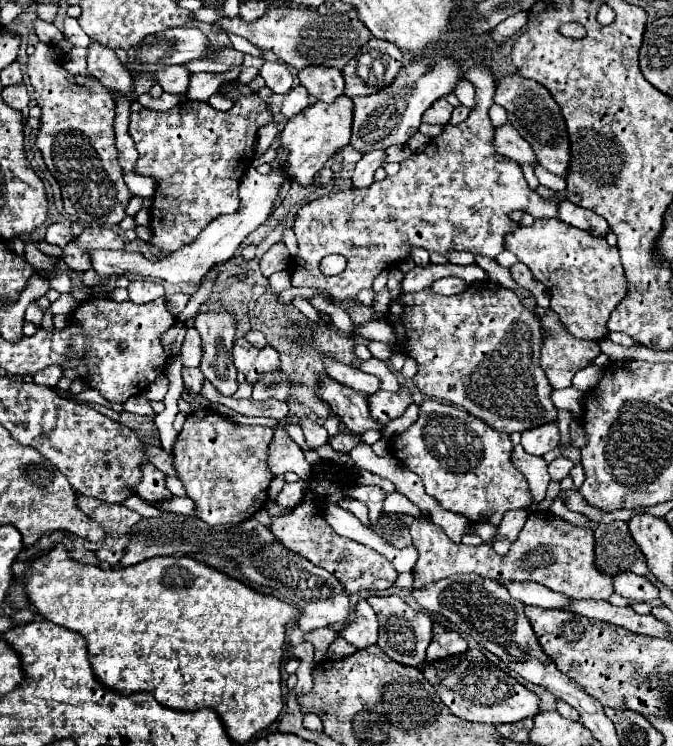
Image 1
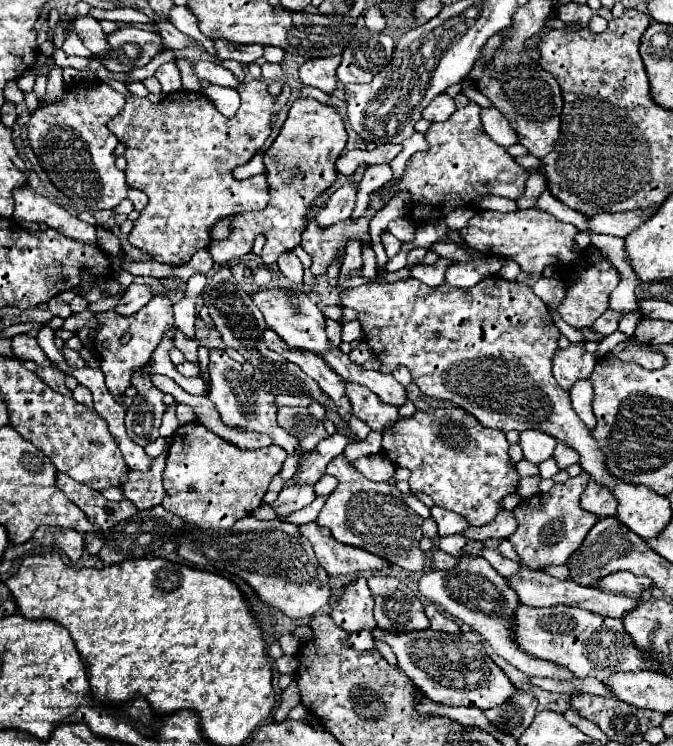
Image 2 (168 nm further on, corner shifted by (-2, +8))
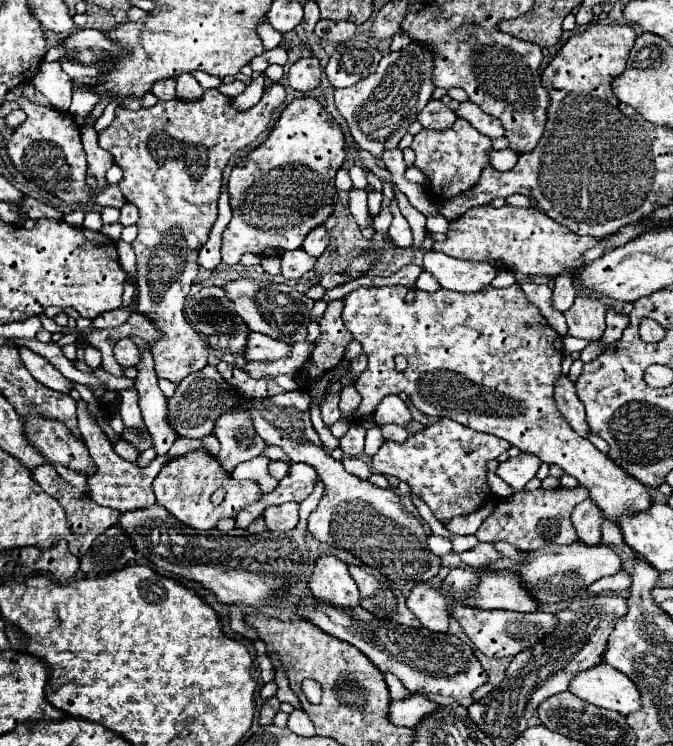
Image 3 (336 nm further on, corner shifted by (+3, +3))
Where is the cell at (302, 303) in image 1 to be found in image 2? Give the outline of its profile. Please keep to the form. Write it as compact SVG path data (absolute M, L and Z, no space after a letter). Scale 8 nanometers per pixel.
M293 251L283 253L283 255L279 257L277 265L279 265L279 271L281 271L291 283L295 283L295 285L301 285L301 283L303 283L303 265L301 265L301 261L293 255Z

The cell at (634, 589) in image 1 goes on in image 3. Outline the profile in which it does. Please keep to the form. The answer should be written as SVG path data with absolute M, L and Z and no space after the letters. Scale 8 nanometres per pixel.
M620 570L620 572L616 572L616 574L612 574L612 576L606 576L606 578L600 578L600 580L596 580L594 584L590 584L588 586L588 592L592 594L598 594L598 592L606 592L606 590L610 590L610 592L614 592L614 590L626 590L626 588L630 588L630 576L624 572L624 570Z

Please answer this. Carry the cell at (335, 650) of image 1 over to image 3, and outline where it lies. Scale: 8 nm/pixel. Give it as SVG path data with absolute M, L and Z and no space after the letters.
M410 696L406 700L398 700L390 704L390 722L394 726L408 726L414 728L420 724L420 720L424 716L428 716L430 712L438 710L438 704L426 700L424 696Z

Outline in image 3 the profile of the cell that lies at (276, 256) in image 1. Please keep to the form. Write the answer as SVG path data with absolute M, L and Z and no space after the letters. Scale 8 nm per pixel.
M298 98L286 104L270 136L252 152L242 156L230 172L228 194L232 206L232 220L222 236L222 264L234 266L246 252L258 256L282 256L288 250L302 246L304 238L326 222L334 212L336 186L334 176L342 168L346 158L346 144L340 124L324 110L324 106L312 98Z

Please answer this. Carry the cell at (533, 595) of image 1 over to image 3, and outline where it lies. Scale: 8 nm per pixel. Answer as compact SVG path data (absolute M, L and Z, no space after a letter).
M478 544L478 546L474 546L472 550L466 550L466 552L460 554L462 562L464 562L466 566L474 568L476 572L484 572L486 564L494 562L498 556L500 556L500 554L496 552L496 548L494 548L492 544Z

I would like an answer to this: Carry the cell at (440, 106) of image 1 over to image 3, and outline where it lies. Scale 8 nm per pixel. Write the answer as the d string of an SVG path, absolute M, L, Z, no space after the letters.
M430 100L424 110L418 114L418 122L424 128L432 128L432 130L448 130L454 122L456 122L456 114L454 110L450 110L444 102L440 100Z

